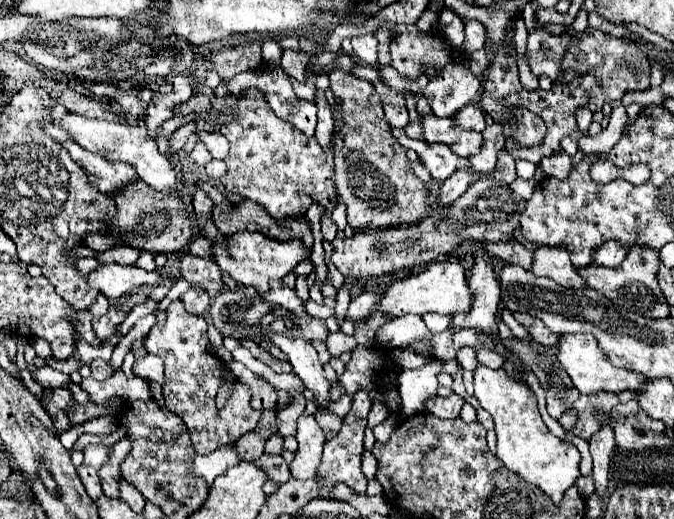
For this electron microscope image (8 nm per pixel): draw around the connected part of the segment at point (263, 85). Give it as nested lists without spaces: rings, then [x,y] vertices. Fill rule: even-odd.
[[[259,69],[259,71],[245,71],[245,73],[239,73],[235,77],[231,77],[229,81],[225,81],[225,87],[227,91],[233,95],[233,97],[239,97],[245,89],[249,87],[255,87],[259,89],[265,97],[267,97],[267,103],[271,105],[271,109],[281,117],[281,119],[287,119],[291,125],[299,127],[299,131],[303,131],[307,137],[313,137],[315,135],[315,123],[317,123],[317,107],[309,101],[303,101],[295,95],[293,87],[291,87],[291,79],[289,75],[283,71],[283,69],[273,69],[273,71],[267,71],[267,69]]]

